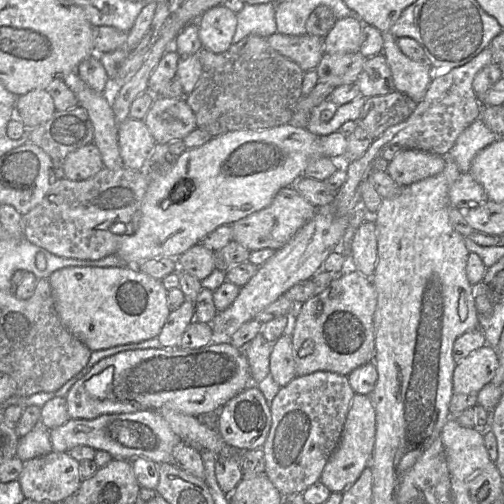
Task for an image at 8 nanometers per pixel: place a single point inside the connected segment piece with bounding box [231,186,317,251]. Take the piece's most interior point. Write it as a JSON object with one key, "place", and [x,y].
{"place":[272,227]}

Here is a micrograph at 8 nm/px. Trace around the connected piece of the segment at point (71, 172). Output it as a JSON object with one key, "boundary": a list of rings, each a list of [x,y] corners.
{"boundary":[[[92,142],[66,155],[63,159],[63,176],[82,181],[94,176],[103,167],[100,151]]]}

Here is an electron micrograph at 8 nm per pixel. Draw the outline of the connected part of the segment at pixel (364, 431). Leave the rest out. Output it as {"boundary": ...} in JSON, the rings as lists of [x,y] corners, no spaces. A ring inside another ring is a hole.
{"boundary":[[[355,393],[346,417],[339,443],[329,457],[320,477],[320,481],[331,492],[344,492],[360,477],[370,465],[376,439],[376,411],[371,395]]]}

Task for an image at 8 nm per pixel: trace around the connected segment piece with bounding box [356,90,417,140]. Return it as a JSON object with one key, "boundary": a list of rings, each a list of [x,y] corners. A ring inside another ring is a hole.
{"boundary":[[[396,90],[386,95],[369,97],[356,122],[375,140],[389,127],[406,120],[416,105],[411,98]]]}

